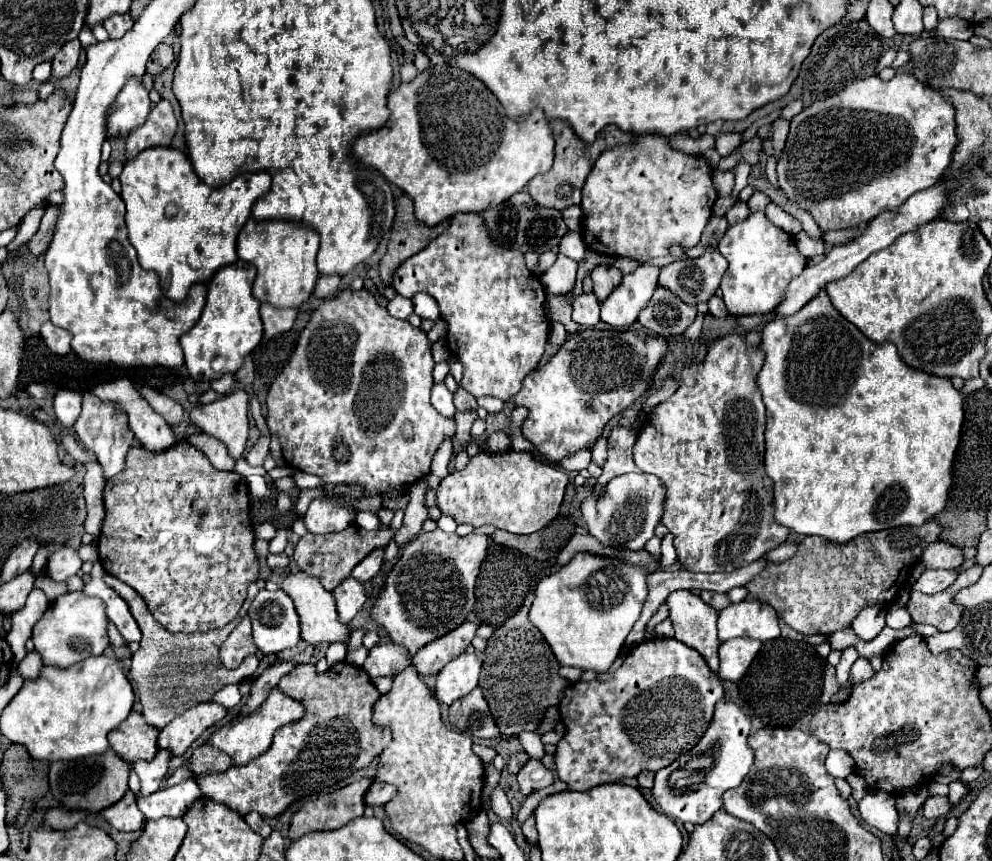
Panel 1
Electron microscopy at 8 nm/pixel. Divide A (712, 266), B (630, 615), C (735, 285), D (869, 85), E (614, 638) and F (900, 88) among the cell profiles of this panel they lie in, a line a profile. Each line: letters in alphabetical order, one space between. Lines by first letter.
A
B E
C
D F

